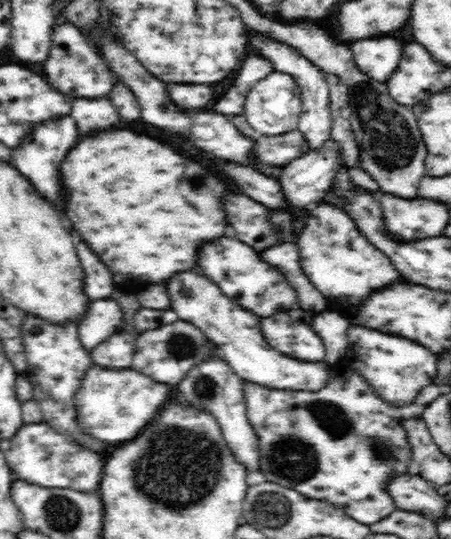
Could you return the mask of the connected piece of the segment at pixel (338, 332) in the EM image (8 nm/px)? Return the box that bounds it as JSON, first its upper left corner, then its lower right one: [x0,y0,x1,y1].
[311,310,349,365]

